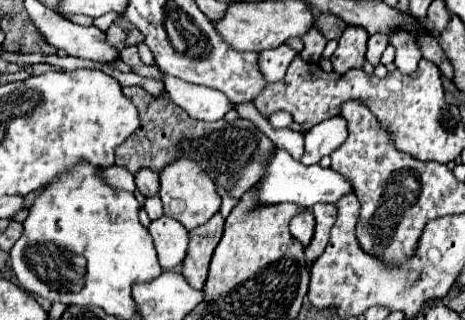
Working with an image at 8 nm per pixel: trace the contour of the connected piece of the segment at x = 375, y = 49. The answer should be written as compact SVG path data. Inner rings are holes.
M374 33L374 35L370 35L366 59L368 59L372 65L378 65L378 63L380 63L380 55L382 55L384 49L386 49L386 35L384 35L384 33Z

